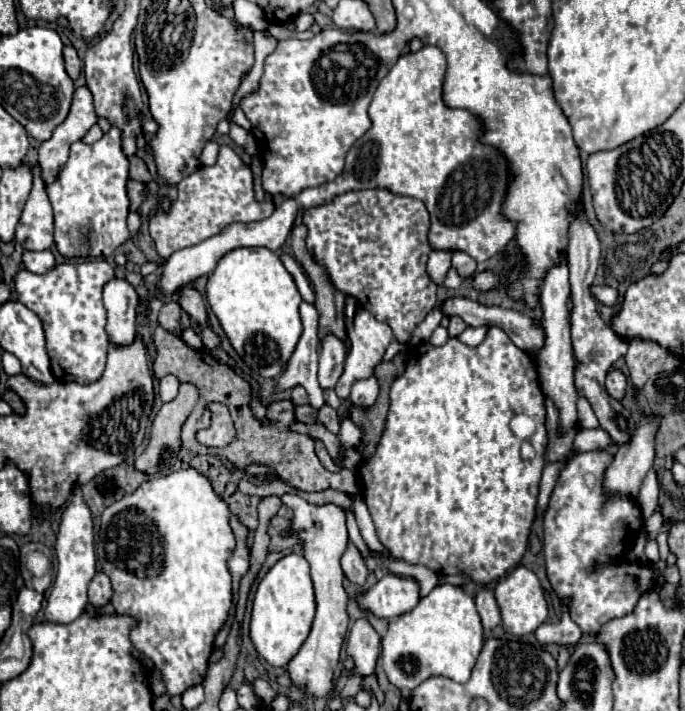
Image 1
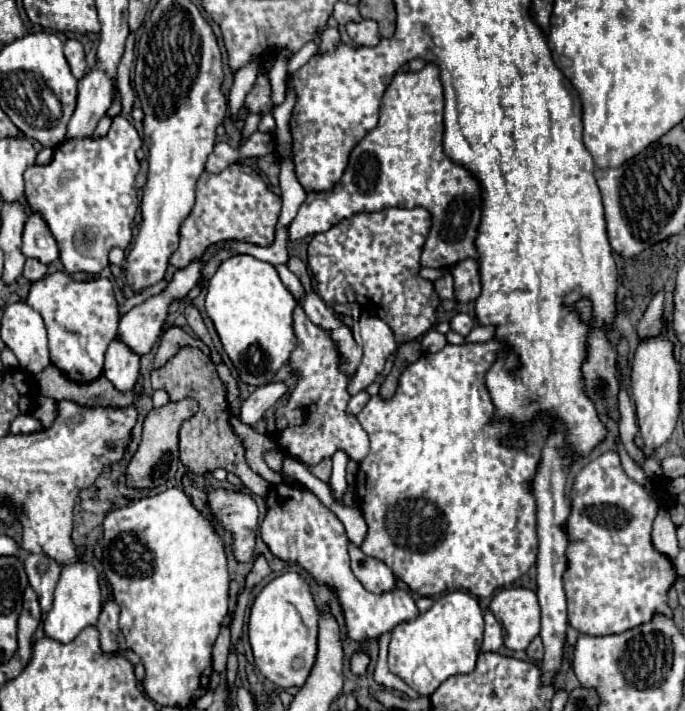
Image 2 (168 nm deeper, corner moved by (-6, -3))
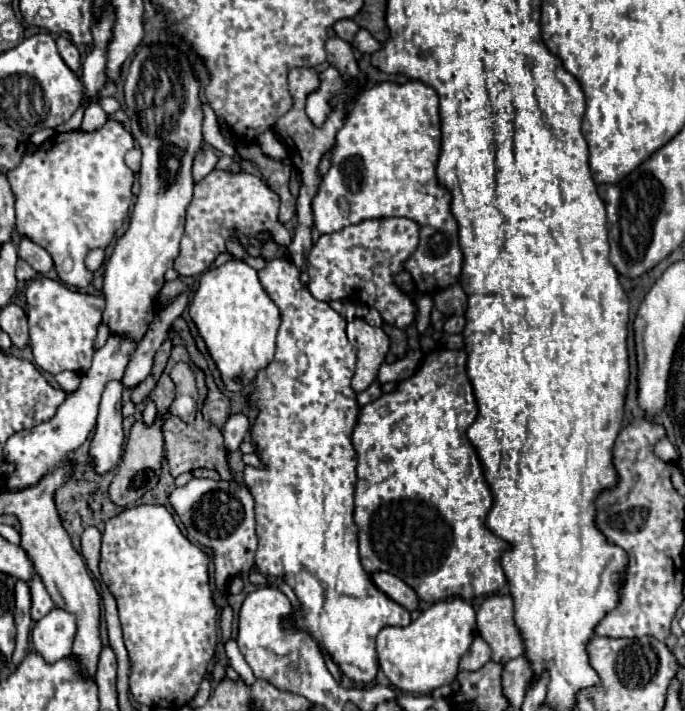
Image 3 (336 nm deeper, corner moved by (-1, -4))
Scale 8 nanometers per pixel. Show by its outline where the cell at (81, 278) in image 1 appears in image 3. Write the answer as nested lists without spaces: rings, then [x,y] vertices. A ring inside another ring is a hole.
[[[42,276],[32,280],[32,284],[28,286],[26,300],[30,322],[30,346],[36,364],[50,374],[58,374],[62,370],[72,370],[76,374],[86,372],[94,356],[92,344],[102,322],[102,296],[90,296],[76,290],[68,290],[68,286],[64,286],[62,282]]]

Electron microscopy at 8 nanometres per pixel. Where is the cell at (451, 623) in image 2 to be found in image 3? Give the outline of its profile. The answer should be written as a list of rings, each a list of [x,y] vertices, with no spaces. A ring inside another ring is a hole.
[[[442,600],[424,610],[406,628],[388,626],[376,638],[380,668],[386,678],[402,692],[432,694],[436,688],[454,682],[458,674],[458,660],[470,648],[476,636],[476,612],[460,600]]]

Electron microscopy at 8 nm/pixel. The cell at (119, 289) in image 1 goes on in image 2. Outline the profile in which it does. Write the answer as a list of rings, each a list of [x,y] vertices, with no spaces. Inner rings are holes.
[[[115,337],[109,343],[109,349],[105,353],[105,369],[103,375],[119,389],[129,391],[133,389],[139,373],[141,357],[123,343],[121,337]]]

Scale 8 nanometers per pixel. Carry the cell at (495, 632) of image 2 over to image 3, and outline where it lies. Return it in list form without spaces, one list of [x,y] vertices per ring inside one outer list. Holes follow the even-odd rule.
[[[476,636],[470,650],[460,660],[460,672],[476,672],[486,662],[490,662],[490,646],[480,636]]]

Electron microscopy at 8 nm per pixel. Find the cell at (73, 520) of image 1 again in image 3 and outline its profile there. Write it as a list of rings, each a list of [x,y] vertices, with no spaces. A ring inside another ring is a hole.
[[[54,608],[42,620],[36,622],[32,630],[32,642],[36,652],[48,662],[54,664],[72,652],[72,640],[76,634],[74,614]]]

